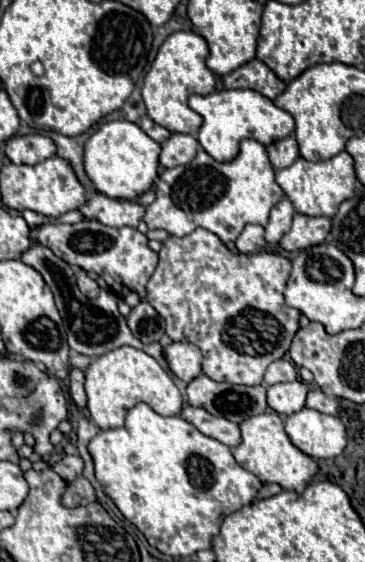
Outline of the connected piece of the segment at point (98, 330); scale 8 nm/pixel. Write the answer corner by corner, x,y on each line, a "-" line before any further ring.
32,244
28,250
20,252
20,260
28,266
32,266
34,270
38,270
44,278
44,282
50,286
54,298
56,298
56,306
60,310
60,316
64,320
64,330
68,334
68,344
72,350
80,352
80,354
86,354
86,356
102,356
110,350
116,350
120,346
134,346
138,350
144,350
146,354
150,354
152,358
156,358
166,370
168,374
176,380
176,376
170,372
170,368
166,366
166,358
164,358
164,352
162,352
162,346
160,342
154,342
154,344
142,344
128,328
124,316
118,312
118,298
110,292
110,290
102,290
100,296
96,300
88,300
86,296
82,296
82,292
78,290
76,286
76,280
74,280
74,270
70,264
66,264
62,258
58,258
48,246
42,246
42,244

